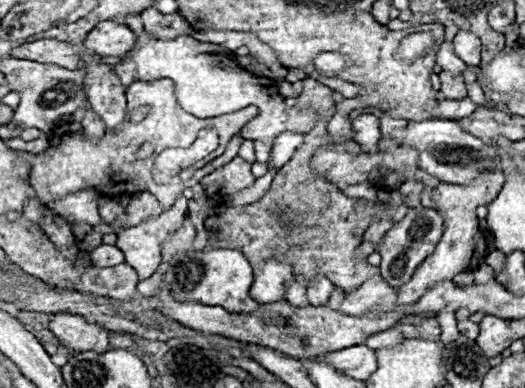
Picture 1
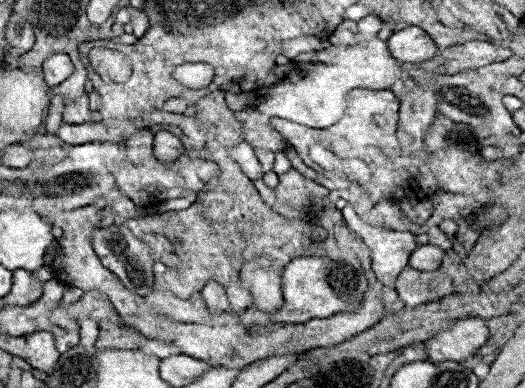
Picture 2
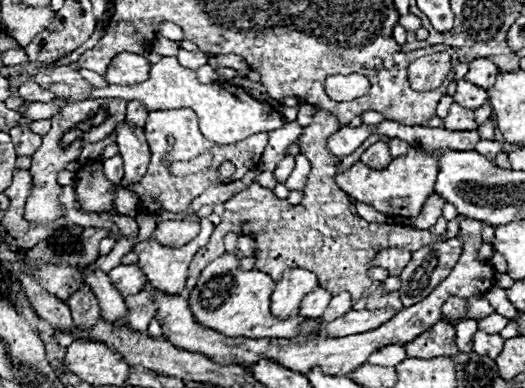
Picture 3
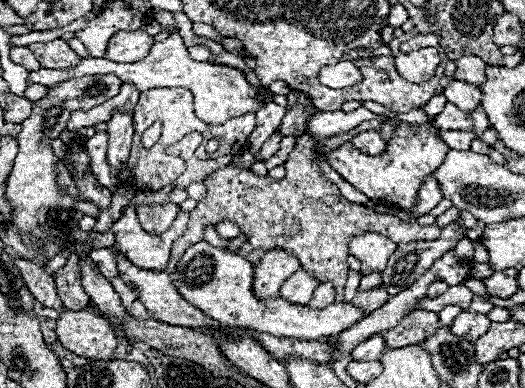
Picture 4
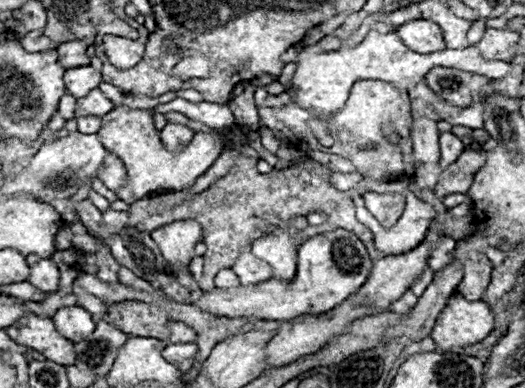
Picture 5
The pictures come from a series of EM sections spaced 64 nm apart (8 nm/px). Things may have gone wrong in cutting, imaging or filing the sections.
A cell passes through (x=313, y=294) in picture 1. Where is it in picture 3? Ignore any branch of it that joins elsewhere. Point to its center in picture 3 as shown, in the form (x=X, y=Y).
(x=339, y=304)

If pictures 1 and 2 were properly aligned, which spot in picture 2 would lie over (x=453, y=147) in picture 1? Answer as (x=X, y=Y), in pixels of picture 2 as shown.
(x=81, y=172)

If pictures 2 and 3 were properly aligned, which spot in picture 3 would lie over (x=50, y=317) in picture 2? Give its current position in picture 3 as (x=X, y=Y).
(x=503, y=323)

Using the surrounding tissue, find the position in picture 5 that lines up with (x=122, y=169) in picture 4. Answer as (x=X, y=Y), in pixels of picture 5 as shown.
(x=420, y=165)

